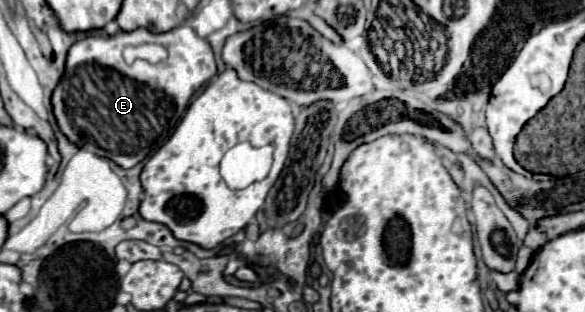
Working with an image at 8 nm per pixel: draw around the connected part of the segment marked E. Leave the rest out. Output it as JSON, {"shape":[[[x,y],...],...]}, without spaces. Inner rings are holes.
{"shape":[[[188,25],[174,27],[166,33],[154,33],[150,29],[134,29],[134,31],[120,31],[112,37],[86,37],[82,41],[76,41],[68,49],[66,69],[52,93],[52,111],[56,117],[56,123],[60,131],[80,149],[90,151],[98,157],[106,157],[114,161],[122,169],[132,169],[140,161],[152,157],[174,133],[176,125],[184,117],[184,111],[190,103],[190,97],[216,75],[216,61],[212,47],[206,39],[198,37],[194,29]],[[148,37],[156,37],[158,43],[162,43],[168,49],[168,59],[160,61],[156,65],[148,61],[134,61],[132,65],[126,65],[122,59],[122,49],[126,45],[140,45],[148,43]],[[88,85],[96,85],[96,93],[88,91]]]}

